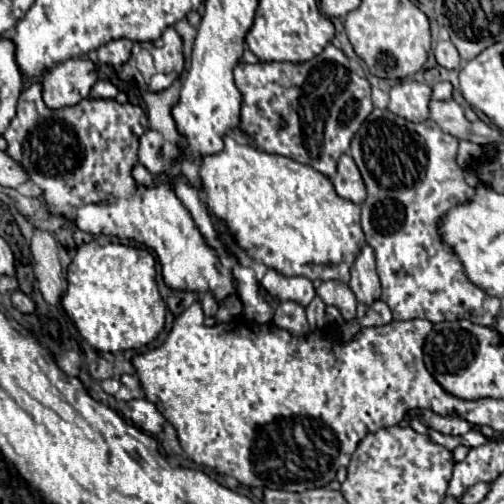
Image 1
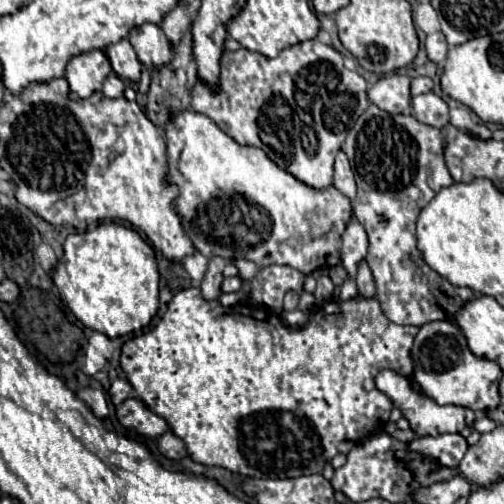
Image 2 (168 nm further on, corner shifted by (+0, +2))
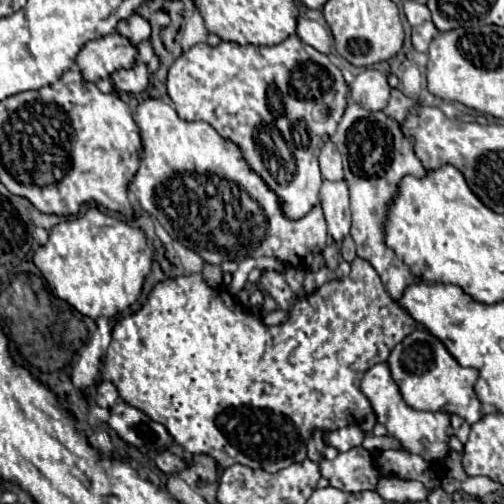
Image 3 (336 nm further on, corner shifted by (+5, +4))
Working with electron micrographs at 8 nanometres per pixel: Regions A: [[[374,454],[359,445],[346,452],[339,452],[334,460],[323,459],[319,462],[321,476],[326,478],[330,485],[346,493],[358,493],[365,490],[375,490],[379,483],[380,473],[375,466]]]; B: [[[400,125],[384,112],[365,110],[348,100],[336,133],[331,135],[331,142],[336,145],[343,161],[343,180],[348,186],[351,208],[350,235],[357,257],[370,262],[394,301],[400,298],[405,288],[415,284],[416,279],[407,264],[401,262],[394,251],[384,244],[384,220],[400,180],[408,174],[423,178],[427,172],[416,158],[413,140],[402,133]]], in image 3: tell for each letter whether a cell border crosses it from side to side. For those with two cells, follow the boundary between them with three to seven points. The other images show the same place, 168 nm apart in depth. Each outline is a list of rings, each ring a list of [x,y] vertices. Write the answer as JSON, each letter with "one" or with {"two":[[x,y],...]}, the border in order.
{"A":"one","B":"one"}

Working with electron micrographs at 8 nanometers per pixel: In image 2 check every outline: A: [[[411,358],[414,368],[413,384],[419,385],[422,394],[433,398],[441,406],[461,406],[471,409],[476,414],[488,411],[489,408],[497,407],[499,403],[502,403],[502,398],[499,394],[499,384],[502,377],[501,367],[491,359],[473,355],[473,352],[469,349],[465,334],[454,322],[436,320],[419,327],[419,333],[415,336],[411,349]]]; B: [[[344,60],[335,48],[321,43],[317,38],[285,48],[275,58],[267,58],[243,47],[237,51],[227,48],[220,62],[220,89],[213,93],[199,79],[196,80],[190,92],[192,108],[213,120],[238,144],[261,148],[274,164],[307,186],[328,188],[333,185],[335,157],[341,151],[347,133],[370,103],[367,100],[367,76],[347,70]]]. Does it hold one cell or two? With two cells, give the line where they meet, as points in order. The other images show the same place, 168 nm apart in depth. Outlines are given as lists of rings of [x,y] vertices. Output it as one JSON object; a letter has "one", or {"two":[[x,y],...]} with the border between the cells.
{"A":"one","B":"one"}

